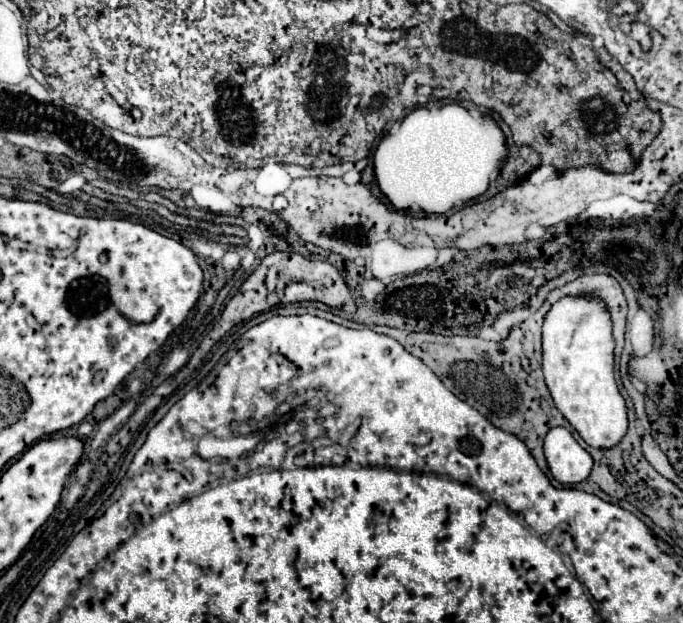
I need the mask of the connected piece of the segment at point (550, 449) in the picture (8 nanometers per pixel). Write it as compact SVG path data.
M555 427L547 433L545 457L553 477L563 485L585 481L593 467L593 457L565 427Z

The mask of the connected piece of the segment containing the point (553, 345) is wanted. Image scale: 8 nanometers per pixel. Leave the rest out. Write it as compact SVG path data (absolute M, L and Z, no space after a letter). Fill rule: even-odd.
M565 295L551 305L543 319L543 373L557 409L581 439L597 449L617 445L627 433L627 405L615 383L615 339L607 303L597 295Z

